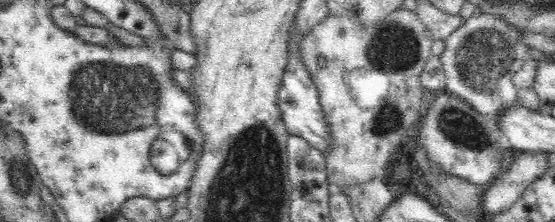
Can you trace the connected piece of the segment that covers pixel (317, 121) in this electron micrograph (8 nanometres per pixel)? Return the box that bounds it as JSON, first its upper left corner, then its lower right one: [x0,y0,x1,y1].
[279,49,335,155]

